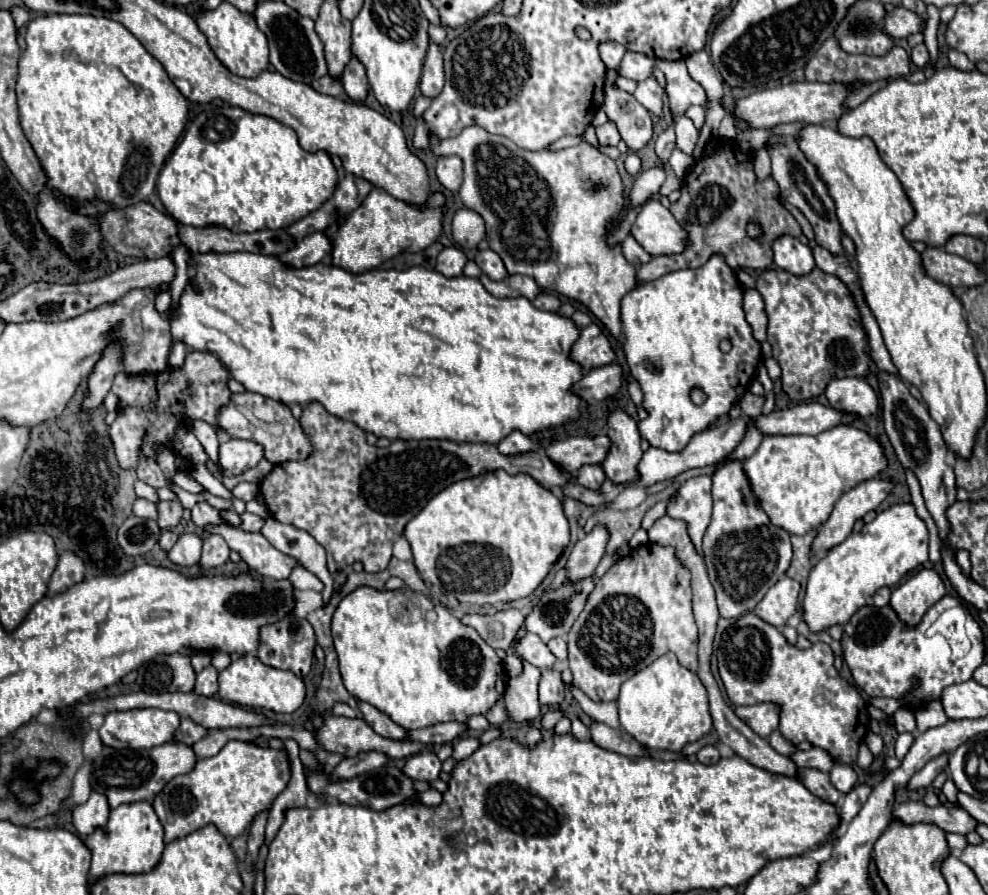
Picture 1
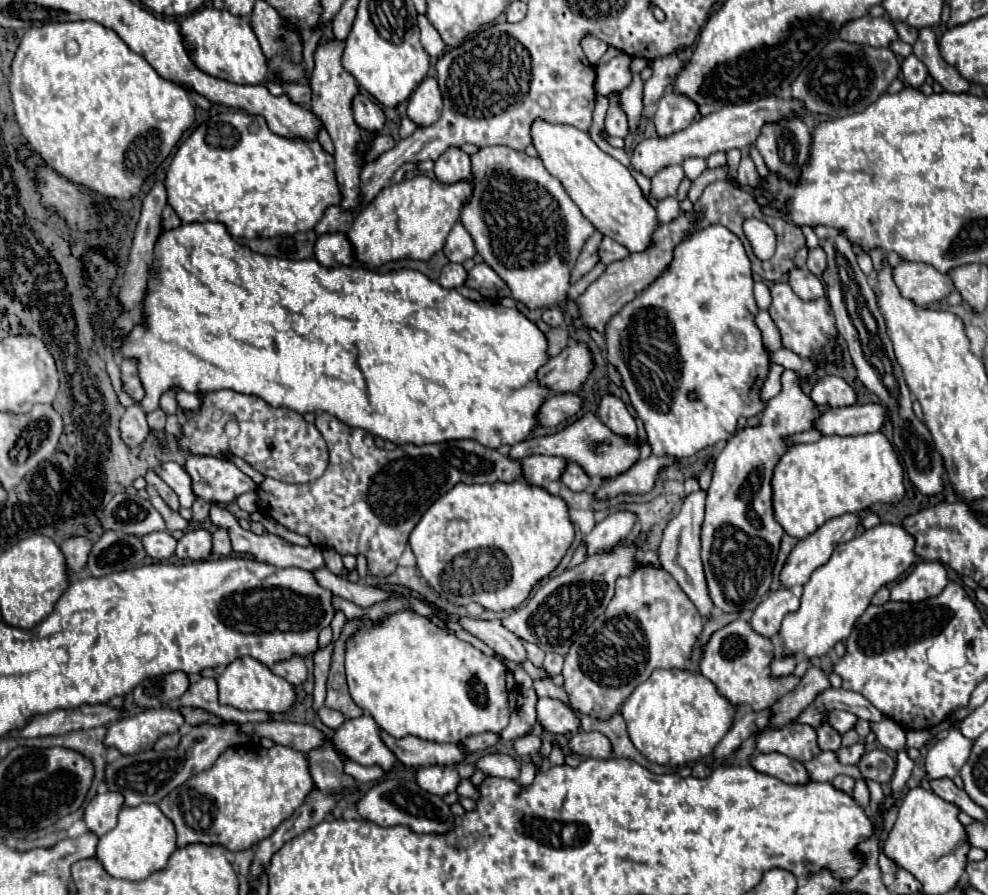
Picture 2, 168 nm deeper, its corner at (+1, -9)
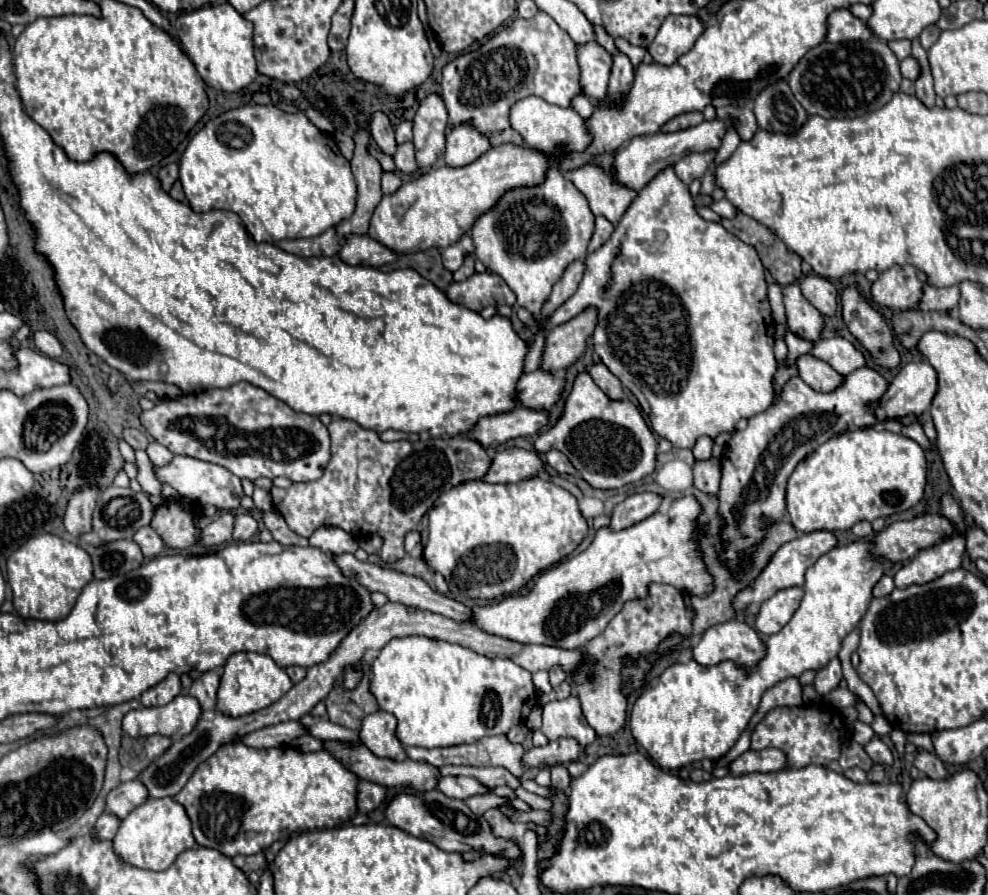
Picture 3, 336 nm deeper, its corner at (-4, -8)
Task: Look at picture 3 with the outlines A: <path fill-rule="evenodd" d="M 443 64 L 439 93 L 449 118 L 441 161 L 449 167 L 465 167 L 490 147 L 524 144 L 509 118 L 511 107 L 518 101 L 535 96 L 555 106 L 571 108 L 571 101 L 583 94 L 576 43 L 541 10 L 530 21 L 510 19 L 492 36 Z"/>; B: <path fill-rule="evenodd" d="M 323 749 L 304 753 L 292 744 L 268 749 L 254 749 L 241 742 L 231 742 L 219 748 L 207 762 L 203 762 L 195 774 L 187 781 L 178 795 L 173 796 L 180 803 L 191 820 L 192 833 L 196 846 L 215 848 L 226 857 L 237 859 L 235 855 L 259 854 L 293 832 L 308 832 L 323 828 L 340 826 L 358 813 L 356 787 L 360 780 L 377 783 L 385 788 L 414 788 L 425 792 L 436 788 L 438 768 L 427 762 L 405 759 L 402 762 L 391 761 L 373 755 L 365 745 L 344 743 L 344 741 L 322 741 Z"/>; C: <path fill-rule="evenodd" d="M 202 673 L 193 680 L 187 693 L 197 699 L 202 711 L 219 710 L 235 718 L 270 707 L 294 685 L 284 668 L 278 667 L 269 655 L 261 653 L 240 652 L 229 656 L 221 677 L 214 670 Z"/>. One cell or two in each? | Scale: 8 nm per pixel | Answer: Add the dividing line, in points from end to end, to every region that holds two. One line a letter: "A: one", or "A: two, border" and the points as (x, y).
A: two, border (446, 134), (456, 126), (468, 123), (478, 130), (492, 146)
B: two, border (323, 749), (334, 756), (359, 780)
C: two, border (220, 677), (216, 691), (216, 707), (218, 709)

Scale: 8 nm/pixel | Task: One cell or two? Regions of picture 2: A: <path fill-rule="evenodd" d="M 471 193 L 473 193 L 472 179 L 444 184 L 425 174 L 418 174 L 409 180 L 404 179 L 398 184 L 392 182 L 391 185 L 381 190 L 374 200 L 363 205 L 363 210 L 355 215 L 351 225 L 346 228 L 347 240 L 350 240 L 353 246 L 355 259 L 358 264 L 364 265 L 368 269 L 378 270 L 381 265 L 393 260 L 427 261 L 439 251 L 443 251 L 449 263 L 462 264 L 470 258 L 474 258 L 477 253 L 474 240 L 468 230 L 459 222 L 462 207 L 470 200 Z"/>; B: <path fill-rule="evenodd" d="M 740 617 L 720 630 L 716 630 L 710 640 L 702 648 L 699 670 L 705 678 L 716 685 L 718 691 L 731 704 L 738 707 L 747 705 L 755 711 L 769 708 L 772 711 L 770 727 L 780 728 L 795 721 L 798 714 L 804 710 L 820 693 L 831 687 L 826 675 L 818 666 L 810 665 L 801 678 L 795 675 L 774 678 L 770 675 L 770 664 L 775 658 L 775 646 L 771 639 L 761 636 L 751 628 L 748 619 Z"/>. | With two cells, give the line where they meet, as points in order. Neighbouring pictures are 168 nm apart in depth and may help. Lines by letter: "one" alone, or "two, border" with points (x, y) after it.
A: two, border (458, 221), (447, 233), (443, 250)
B: two, border (799, 678), (797, 684), (782, 695), (769, 709)

